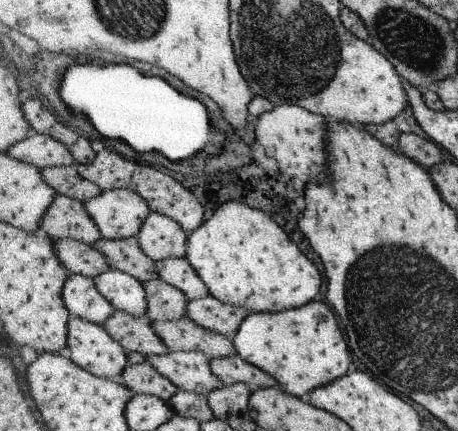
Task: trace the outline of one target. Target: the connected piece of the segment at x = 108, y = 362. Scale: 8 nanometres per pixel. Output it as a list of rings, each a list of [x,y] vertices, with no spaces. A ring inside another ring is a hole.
[[[83,318],[70,323],[72,360],[99,377],[123,378],[129,368],[129,352],[109,334],[107,327]]]

